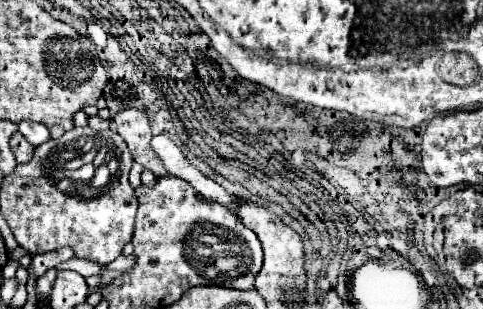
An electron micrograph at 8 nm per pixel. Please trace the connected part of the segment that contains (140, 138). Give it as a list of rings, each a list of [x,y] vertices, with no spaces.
[[[124,110],[114,118],[118,134],[126,140],[134,162],[142,164],[144,168],[152,170],[158,176],[166,176],[166,170],[160,158],[150,148],[150,120],[140,110]]]

